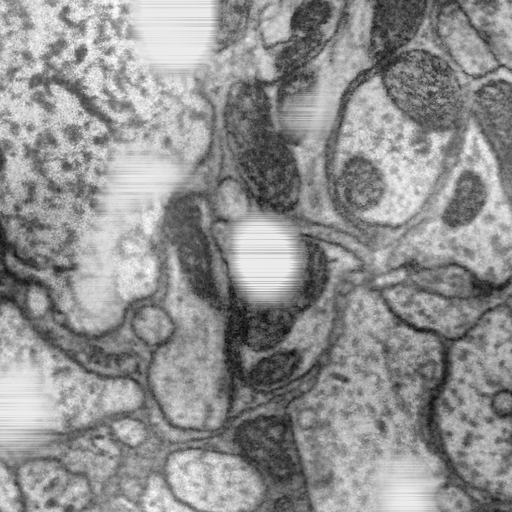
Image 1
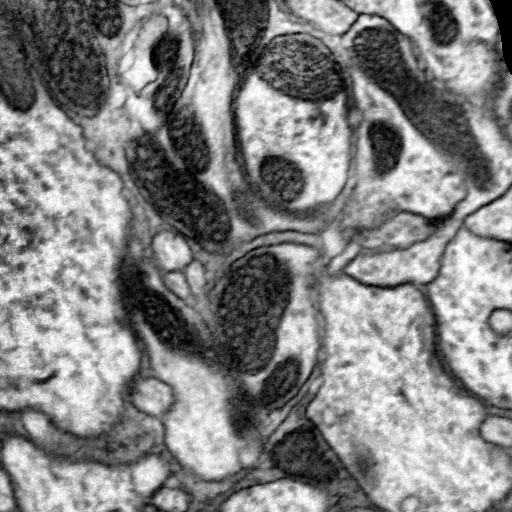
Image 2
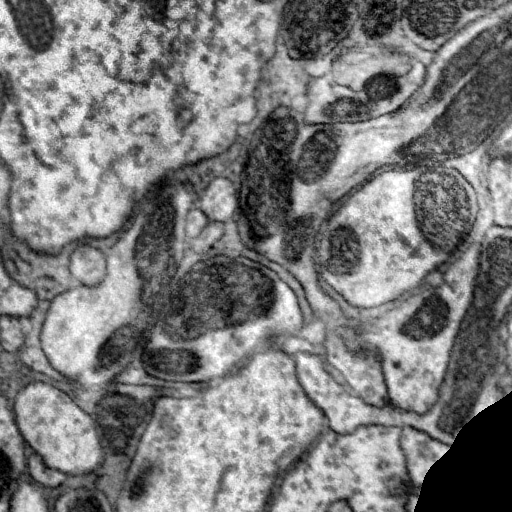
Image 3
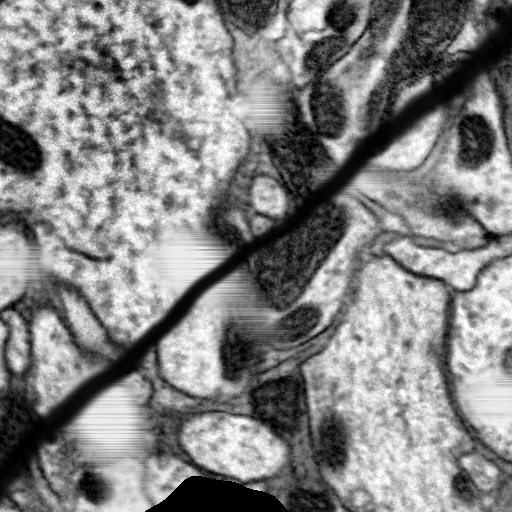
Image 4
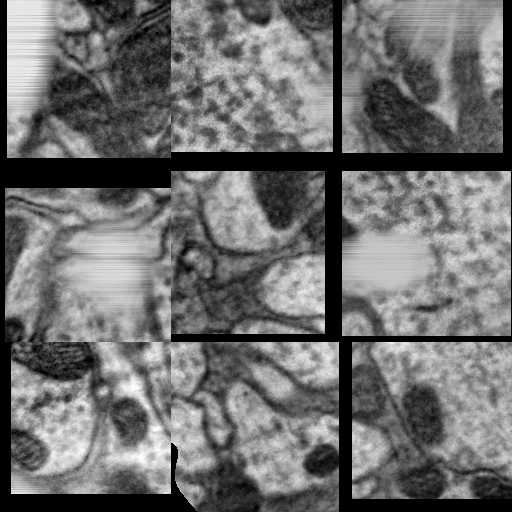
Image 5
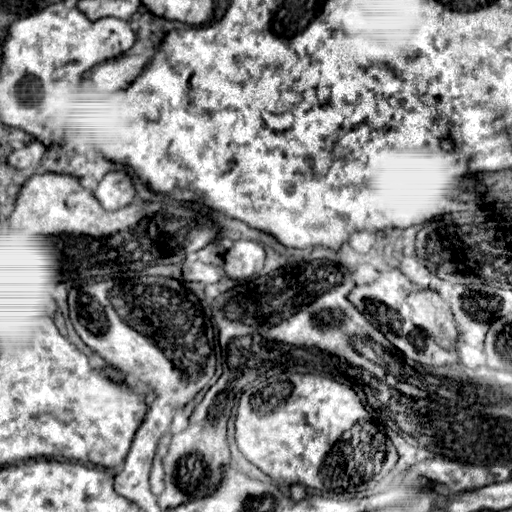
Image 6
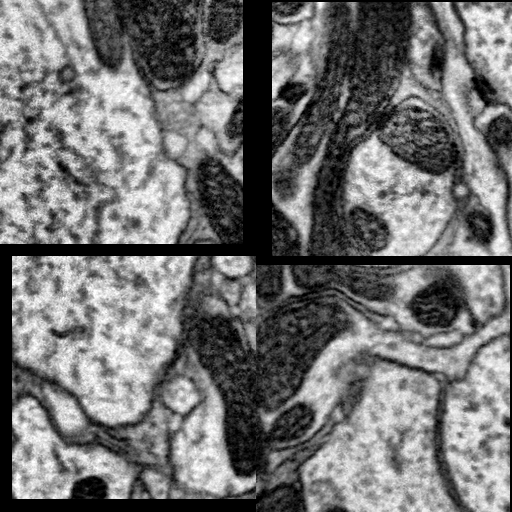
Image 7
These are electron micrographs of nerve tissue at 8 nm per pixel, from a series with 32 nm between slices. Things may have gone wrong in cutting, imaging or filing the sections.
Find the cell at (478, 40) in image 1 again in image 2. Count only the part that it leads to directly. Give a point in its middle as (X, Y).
(305, 0)

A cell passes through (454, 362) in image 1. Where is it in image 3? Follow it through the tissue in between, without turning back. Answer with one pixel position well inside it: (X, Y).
(366, 469)

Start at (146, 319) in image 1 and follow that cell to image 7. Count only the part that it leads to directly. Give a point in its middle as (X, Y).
(182, 397)

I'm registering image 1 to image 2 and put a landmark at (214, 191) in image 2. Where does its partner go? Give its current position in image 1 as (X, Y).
(295, 167)

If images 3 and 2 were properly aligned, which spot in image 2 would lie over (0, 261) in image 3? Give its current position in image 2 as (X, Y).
(104, 469)

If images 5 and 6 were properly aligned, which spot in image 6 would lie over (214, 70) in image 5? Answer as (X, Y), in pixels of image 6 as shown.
(414, 128)

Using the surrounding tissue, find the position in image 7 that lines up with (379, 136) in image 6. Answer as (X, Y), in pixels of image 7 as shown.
(68, 140)

